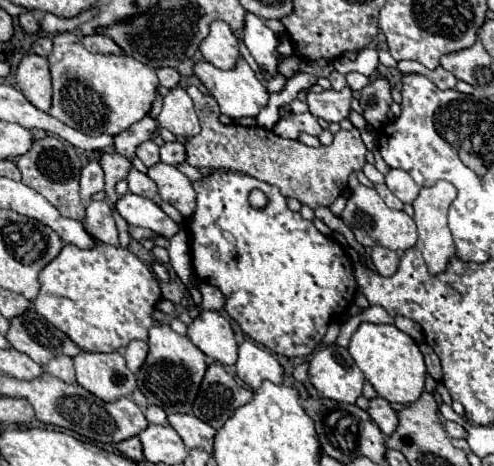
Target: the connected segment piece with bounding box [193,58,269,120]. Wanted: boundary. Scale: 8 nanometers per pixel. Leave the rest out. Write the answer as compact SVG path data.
M241 58L237 60L233 70L219 70L213 64L201 60L193 66L193 74L203 82L203 86L207 88L209 94L213 94L213 98L217 100L221 112L225 116L229 116L231 120L243 118L243 116L257 116L261 108L267 106L269 100L269 92L265 90L265 86L255 78L255 72L249 68L249 64Z

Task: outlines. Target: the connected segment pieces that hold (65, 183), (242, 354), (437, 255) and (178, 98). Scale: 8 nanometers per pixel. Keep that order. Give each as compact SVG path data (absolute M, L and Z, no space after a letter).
M47 136L43 140L35 140L33 148L19 156L17 166L23 176L23 184L29 188L37 190L41 196L45 196L61 216L73 218L73 220L83 220L85 216L85 206L79 198L79 172L81 172L81 162L77 158L77 152L71 144L63 144L63 140Z
M245 340L239 346L239 358L237 358L237 376L253 386L255 390L261 386L263 380L269 380L273 384L281 382L283 376L283 368L281 364L273 358L273 354L269 354L267 350L263 350L261 346Z
M439 180L437 184L433 184L429 188L421 188L419 196L413 202L413 210L415 210L413 220L415 220L417 232L419 232L417 248L421 250L425 262L427 262L429 274L443 272L445 266L447 266L447 260L455 254L455 242L453 242L449 226L447 226L447 210L451 206L451 202L455 200L455 196L457 196L455 186L449 184L449 182L445 182L445 180Z
M177 86L169 90L169 94L163 98L163 110L157 116L157 122L159 126L183 138L191 138L199 132L199 118L185 88Z

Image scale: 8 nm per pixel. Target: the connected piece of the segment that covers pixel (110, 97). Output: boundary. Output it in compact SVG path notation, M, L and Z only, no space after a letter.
M75 32L53 36L49 66L53 78L53 104L49 114L87 136L117 136L145 118L157 96L159 82L153 68L147 68L131 56L93 54L85 50Z

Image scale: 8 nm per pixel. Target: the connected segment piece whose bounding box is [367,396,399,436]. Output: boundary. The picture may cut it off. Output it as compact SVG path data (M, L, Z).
M381 396L373 398L371 400L371 406L369 406L369 416L377 422L377 426L381 428L381 432L387 436L387 432L393 432L397 428L397 414L395 410L391 408L391 404L387 400L383 400Z

